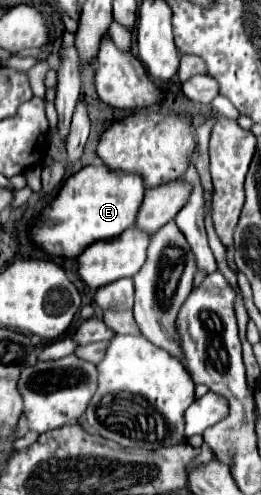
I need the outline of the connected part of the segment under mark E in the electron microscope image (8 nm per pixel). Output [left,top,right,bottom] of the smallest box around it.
[30,165,144,257]

